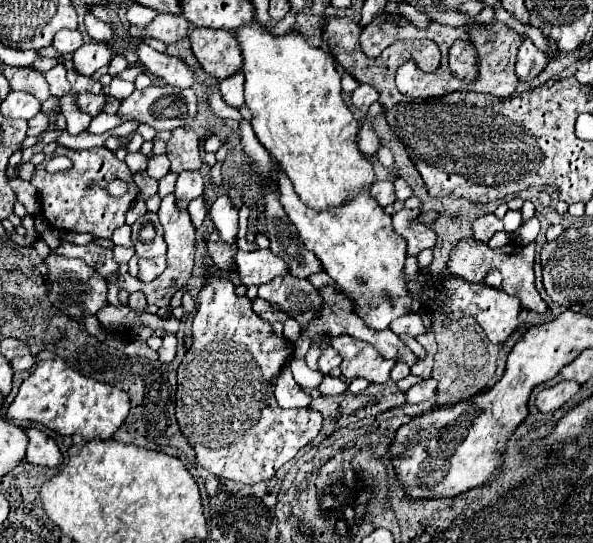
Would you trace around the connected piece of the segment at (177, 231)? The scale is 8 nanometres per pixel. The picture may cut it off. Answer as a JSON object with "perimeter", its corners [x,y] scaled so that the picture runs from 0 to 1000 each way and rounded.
{"perimeter":[[[282,357],[275,368],[272,368],[272,383],[265,387],[265,398],[268,398],[268,409],[278,424],[278,446],[282,446],[282,494],[275,497],[275,505],[258,516],[258,519],[238,519],[238,516],[228,516],[224,508],[218,505],[207,505],[201,508],[197,516],[197,527],[204,534],[214,534],[218,541],[228,538],[228,534],[241,534],[245,549],[251,552],[251,560],[261,560],[261,564],[275,564],[282,567],[285,564],[285,552],[292,549],[292,541],[305,530],[312,530],[315,516],[322,512],[322,501],[325,501],[325,486],[329,486],[329,420],[322,413],[322,401],[319,401],[319,390],[315,387],[305,387],[298,383],[295,376],[295,357]]]}

